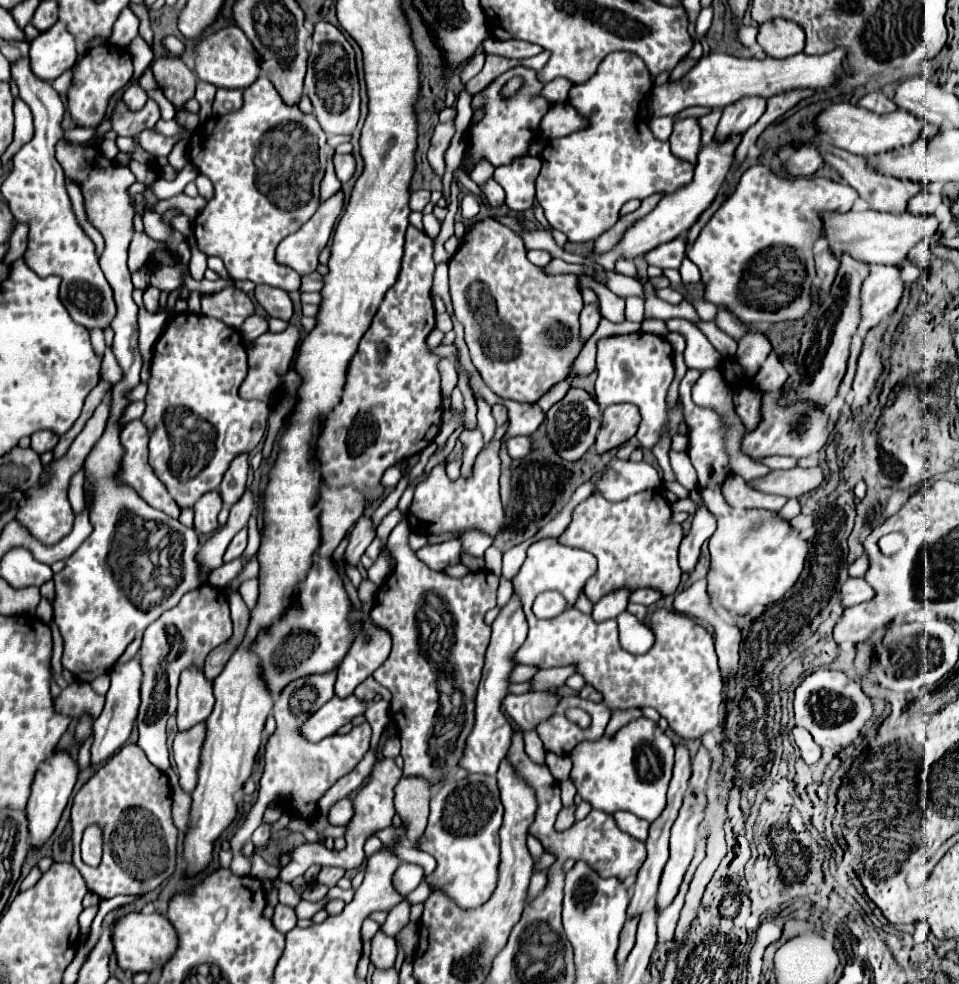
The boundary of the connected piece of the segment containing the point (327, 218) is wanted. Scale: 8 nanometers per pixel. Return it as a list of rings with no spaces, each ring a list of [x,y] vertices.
[[[339,191],[321,207],[317,213],[293,235],[285,237],[277,247],[277,261],[285,267],[293,267],[301,277],[315,273],[319,267],[319,253],[325,249],[331,231],[341,215],[343,193]]]

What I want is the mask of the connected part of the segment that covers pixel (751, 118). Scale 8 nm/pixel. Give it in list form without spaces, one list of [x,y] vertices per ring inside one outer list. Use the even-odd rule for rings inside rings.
[[[745,97],[735,105],[723,109],[723,117],[717,125],[715,141],[725,141],[737,135],[743,135],[765,111],[765,99],[761,97]]]

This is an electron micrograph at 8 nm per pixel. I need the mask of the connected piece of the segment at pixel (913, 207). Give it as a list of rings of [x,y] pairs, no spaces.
[[[921,191],[917,193],[911,201],[909,201],[909,211],[913,213],[921,213],[921,215],[933,215],[935,209],[943,203],[943,197],[939,193],[929,193],[929,191]]]

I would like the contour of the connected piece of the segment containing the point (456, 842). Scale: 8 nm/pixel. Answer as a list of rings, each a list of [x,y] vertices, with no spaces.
[[[469,775],[463,781],[447,781],[431,797],[431,813],[427,829],[421,837],[421,851],[435,857],[437,869],[425,881],[435,889],[443,889],[459,907],[471,909],[483,905],[497,885],[497,865],[499,865],[499,827],[503,819],[503,805],[499,801],[497,779],[491,775]]]

